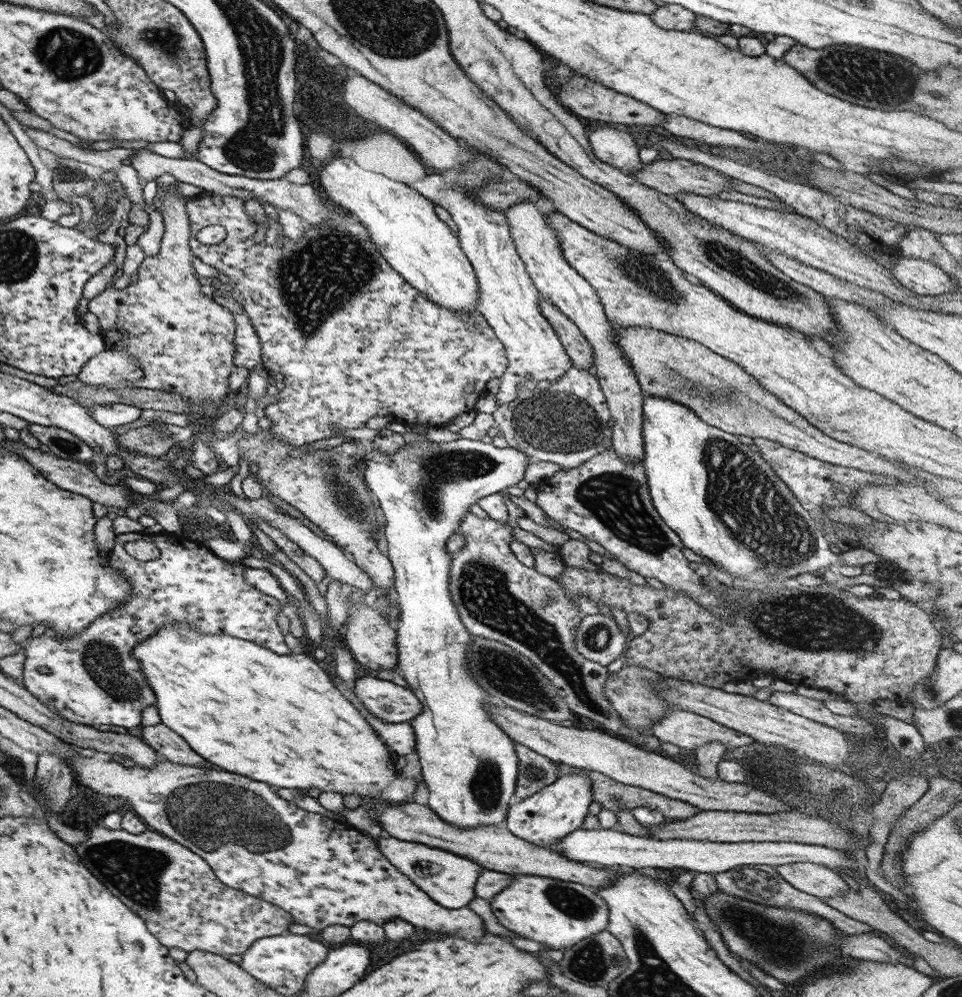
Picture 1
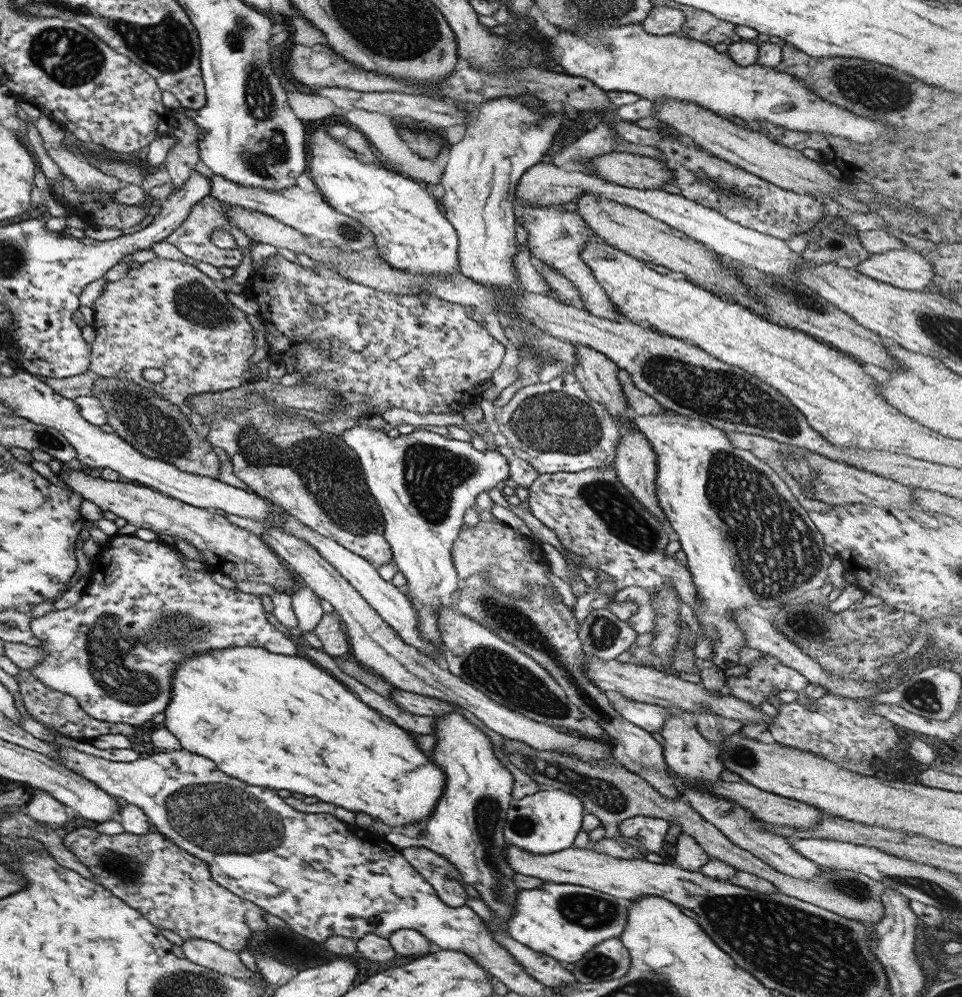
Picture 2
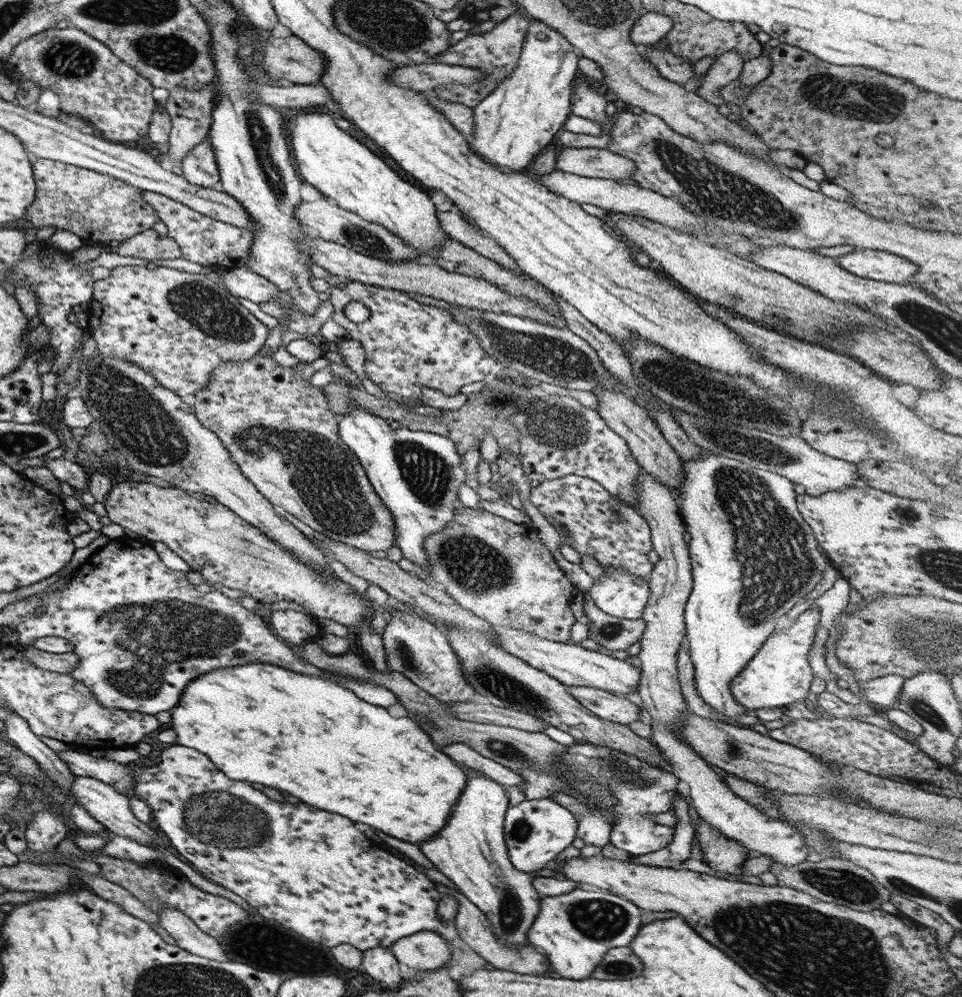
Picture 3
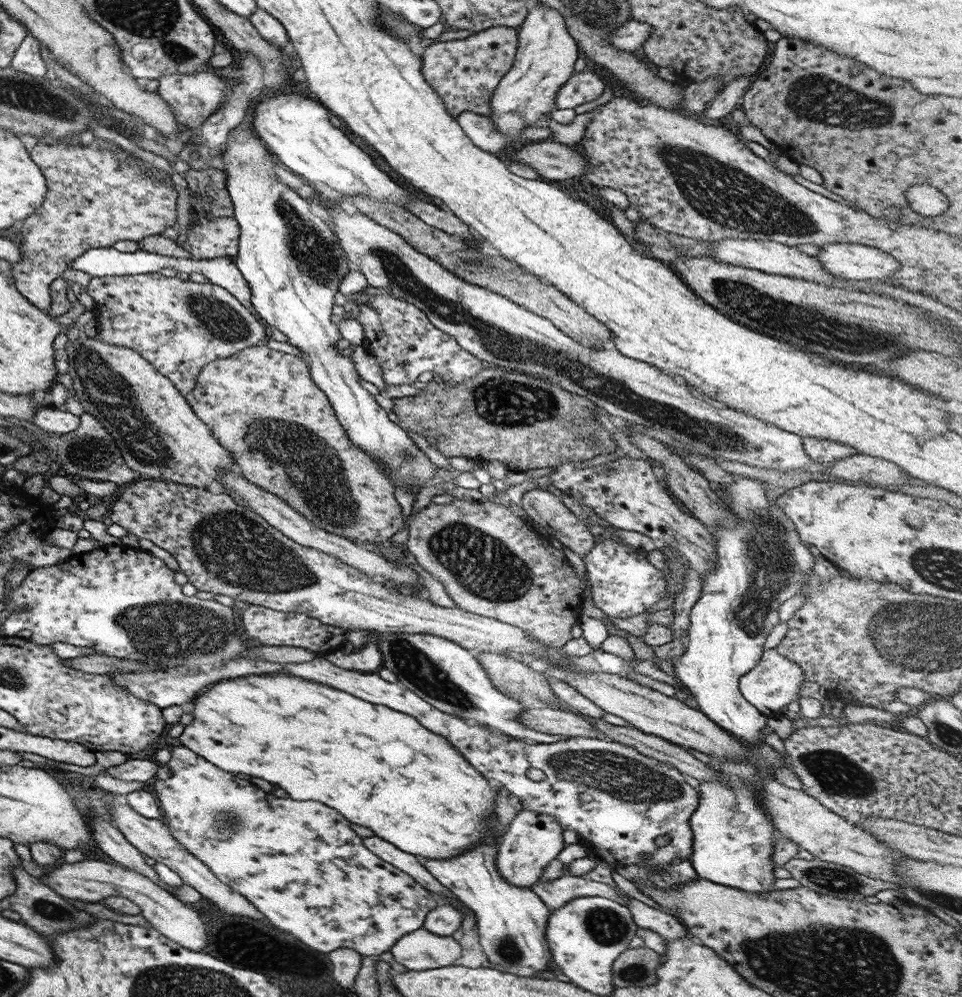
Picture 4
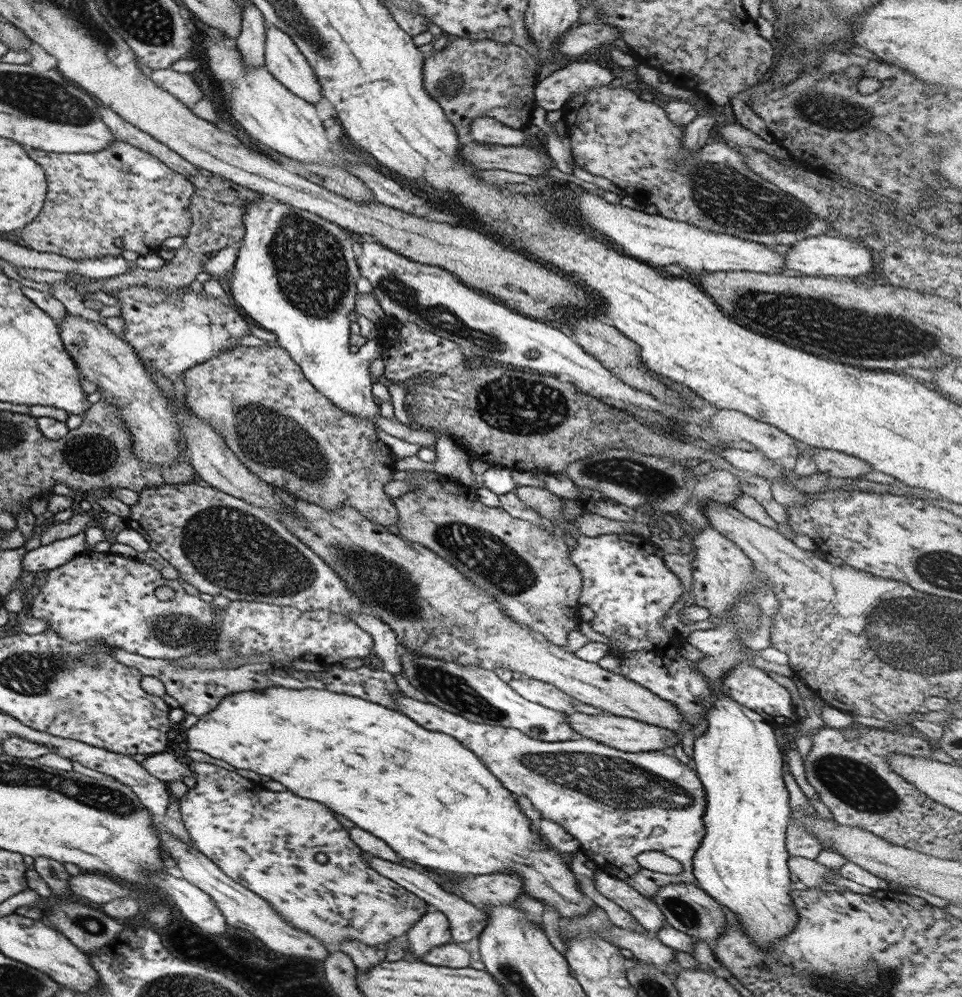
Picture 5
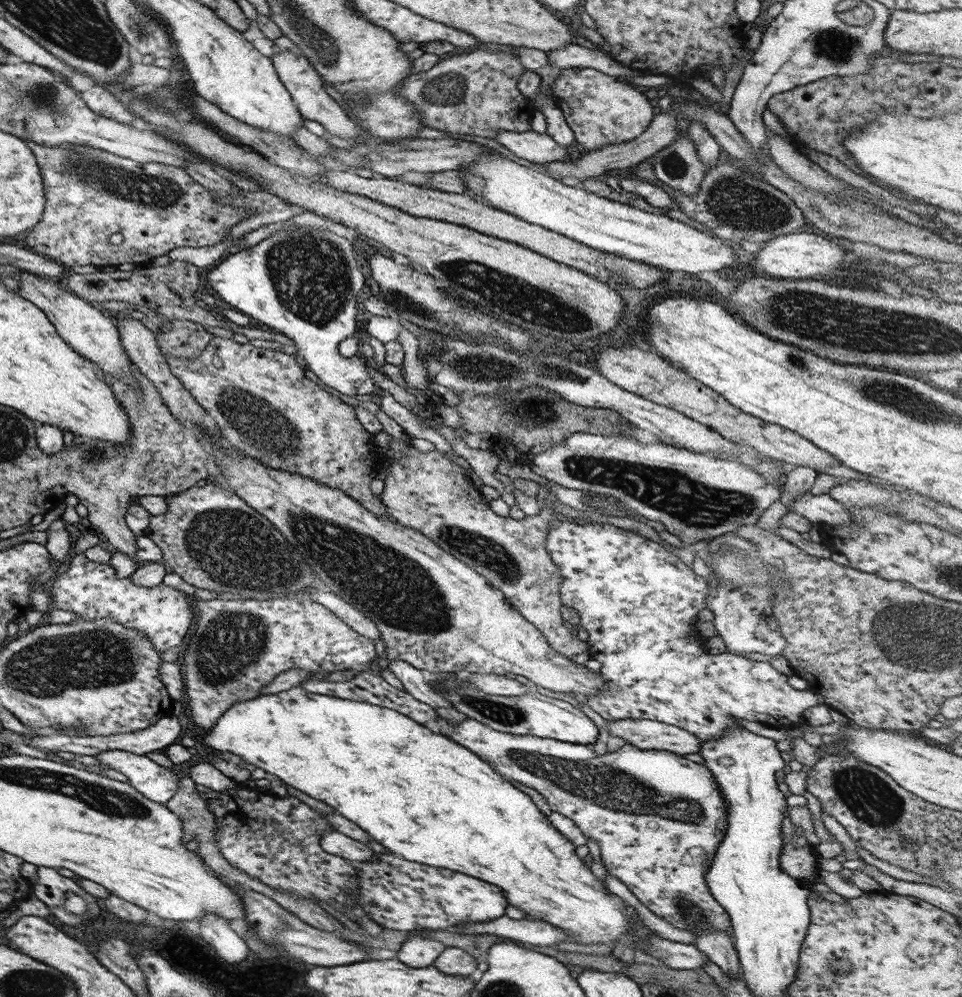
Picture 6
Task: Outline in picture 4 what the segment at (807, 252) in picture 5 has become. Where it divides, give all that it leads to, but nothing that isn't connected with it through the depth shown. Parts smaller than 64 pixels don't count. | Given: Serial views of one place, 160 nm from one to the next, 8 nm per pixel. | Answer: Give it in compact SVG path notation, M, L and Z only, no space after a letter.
M834 242L817 247L815 260L837 278L880 282L900 269L895 258L870 246Z

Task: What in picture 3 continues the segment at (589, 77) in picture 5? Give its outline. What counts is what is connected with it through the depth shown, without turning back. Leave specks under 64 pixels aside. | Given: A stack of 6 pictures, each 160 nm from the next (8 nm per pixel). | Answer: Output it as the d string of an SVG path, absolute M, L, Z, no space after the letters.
M578 80L570 98L570 112L582 116L585 120L596 122L604 128L611 127L610 116L604 111L606 103L603 95L597 93L589 85L588 80Z

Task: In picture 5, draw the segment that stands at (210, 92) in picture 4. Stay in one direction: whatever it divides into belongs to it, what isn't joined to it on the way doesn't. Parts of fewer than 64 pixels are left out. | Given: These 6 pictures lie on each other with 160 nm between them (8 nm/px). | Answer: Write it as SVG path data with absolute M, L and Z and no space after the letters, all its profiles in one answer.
M167 67L161 70L152 70L150 79L155 86L172 94L188 108L191 108L195 102L199 102L203 98L203 92L193 81L191 73L179 73Z

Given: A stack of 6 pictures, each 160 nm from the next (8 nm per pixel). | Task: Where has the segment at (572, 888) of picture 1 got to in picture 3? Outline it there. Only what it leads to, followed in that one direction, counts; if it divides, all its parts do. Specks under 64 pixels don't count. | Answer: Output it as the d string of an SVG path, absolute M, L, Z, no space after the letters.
M574 888L559 896L539 899L539 912L526 934L530 945L543 950L556 976L588 979L603 954L616 946L627 947L641 924L641 909L627 899L601 890Z

